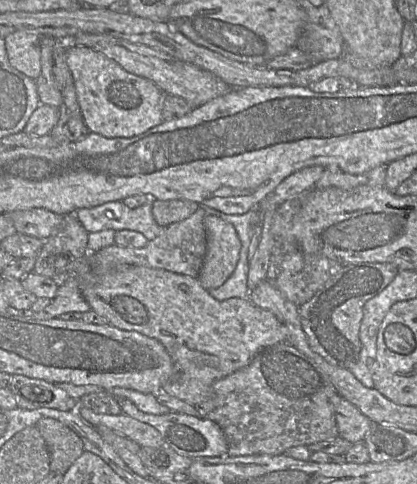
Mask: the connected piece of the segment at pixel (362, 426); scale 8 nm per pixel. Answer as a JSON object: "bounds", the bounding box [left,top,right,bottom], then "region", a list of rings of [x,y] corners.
{"bounds":[331,394,372,444],"region":[[[335,394],[331,402],[334,406],[338,436],[352,444],[363,442],[372,426],[372,421],[339,394]]]}

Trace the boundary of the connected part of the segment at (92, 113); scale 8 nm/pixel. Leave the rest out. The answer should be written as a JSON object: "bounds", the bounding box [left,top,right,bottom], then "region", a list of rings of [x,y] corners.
{"bounds":[65,45,165,138],"region":[[[66,45],[65,58],[82,118],[90,132],[106,138],[132,138],[164,121],[162,102],[165,93],[151,80],[127,72],[90,48]]]}

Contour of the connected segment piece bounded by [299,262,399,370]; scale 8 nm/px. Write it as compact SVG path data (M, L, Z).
M387 262L343 265L306 303L299 306L302 328L311 349L336 367L350 369L361 352L360 325L364 304L395 278L399 268Z

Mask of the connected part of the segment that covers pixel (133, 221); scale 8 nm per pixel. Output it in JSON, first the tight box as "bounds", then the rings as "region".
{"bounds":[74,199,165,241],"region":[[[151,199],[134,209],[127,207],[123,201],[111,201],[93,208],[79,209],[74,215],[88,233],[108,229],[131,230],[140,232],[151,241],[165,230],[154,220]]]}

